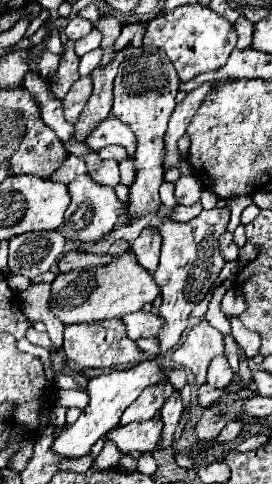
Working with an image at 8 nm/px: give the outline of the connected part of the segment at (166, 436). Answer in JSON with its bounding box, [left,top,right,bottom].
[161,391,183,447]

